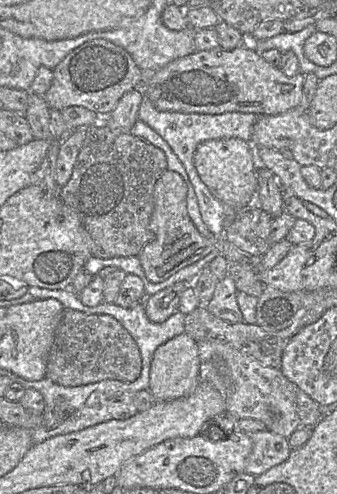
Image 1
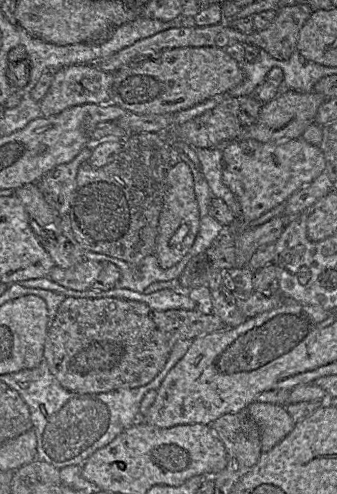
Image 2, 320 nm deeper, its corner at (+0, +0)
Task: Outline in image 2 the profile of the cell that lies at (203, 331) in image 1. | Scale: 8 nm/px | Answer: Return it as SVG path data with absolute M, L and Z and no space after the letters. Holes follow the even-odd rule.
M66 297L49 324L43 359L60 385L71 392L100 394L134 389L147 385L159 374L177 342L225 328L213 313L157 311L145 303L116 298Z

